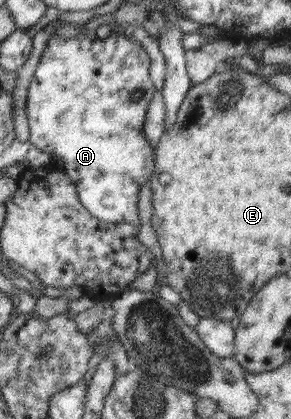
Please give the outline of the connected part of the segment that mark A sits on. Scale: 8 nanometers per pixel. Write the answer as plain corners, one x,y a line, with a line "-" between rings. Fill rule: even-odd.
113,31
107,38
98,38
97,40
87,38
83,33
77,37
70,37
69,39
63,39
56,35
56,33
53,33
45,51
41,54
34,77
31,79
31,83
29,83
25,110
30,133
28,142
39,149
39,151
51,155
51,158
55,156
63,159
64,172
68,176
71,176
71,179
74,181
78,191
79,201
81,201
81,205
89,211
89,214
99,218
101,221
111,223
127,222
138,228
140,227
138,215
139,190
142,185
145,185
145,183
151,179
154,173
156,158
156,155
153,154
151,144
147,142
147,138
143,136
141,131
141,129
143,129
147,107
149,107
149,101
151,101
153,93
157,90
151,80
149,67
151,67
151,58
148,56
148,53
136,41
129,39
119,31
-
133,91
143,91
143,96
136,101
131,100
130,97

